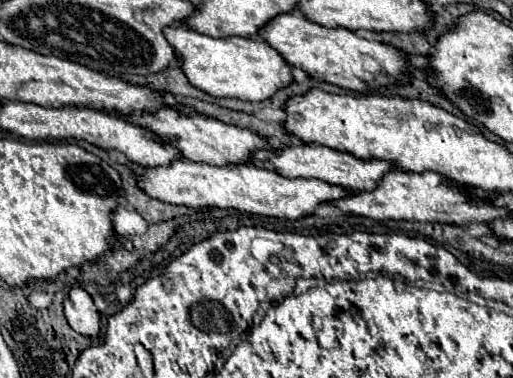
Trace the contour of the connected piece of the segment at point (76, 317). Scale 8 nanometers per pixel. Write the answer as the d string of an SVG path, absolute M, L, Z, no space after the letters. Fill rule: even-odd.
M73 288L69 296L63 302L65 306L65 316L69 326L87 336L87 338L97 338L101 332L101 316L99 310L93 302L93 298L83 290L83 288Z

